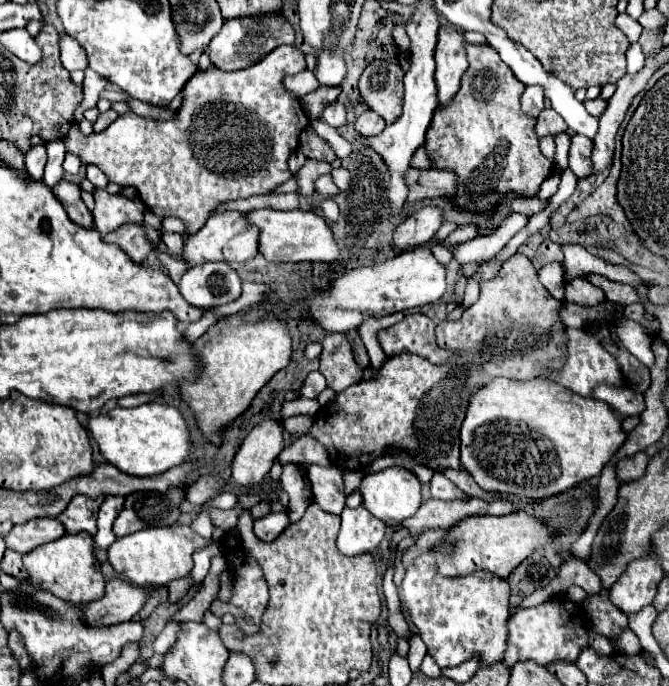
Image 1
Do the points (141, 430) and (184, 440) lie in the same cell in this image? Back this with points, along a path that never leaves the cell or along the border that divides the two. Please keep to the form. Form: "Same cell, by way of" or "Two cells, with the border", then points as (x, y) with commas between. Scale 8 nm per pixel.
Same cell, by way of (165, 430)

